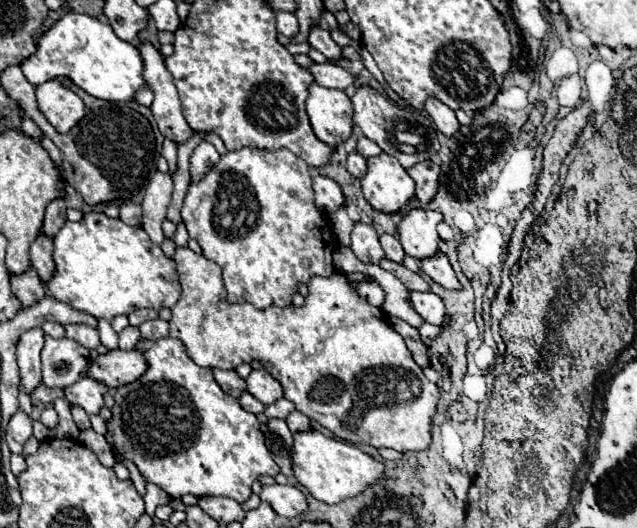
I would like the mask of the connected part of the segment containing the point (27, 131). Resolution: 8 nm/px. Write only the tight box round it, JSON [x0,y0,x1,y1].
[21,118,43,142]

